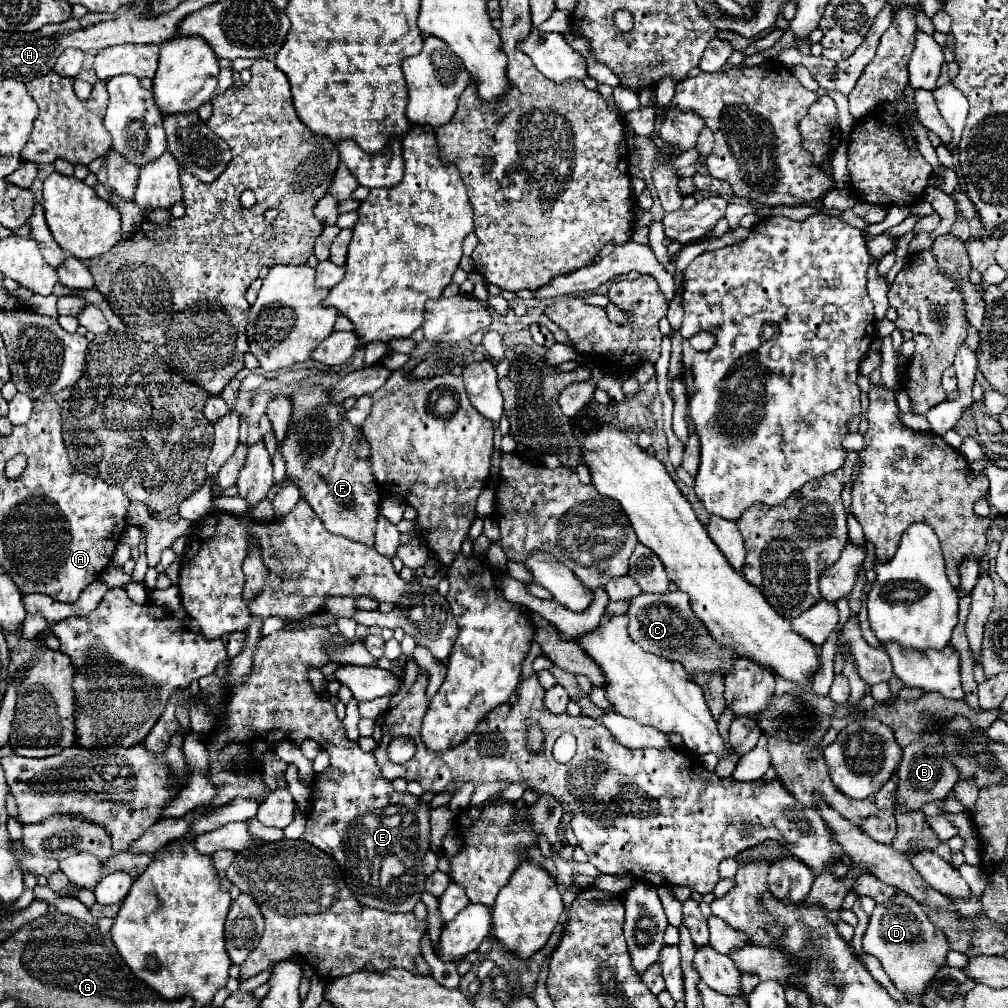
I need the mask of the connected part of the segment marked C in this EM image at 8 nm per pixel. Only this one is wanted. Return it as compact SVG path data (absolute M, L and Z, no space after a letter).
M685 592L639 594L629 602L629 634L645 652L681 662L689 678L693 678L697 672L709 670L719 670L723 674L731 672L731 660L737 654L729 648L719 648L719 644L713 642L703 622L689 608L689 596Z

